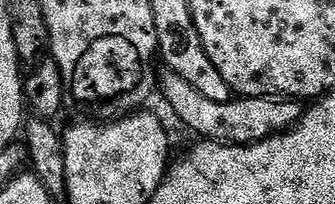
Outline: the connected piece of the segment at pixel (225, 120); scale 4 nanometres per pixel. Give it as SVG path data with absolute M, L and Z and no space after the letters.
M164 71L158 77L159 92L164 92L164 101L172 108L172 113L189 129L192 133L197 133L197 138L206 141L216 141L220 145L253 145L259 141L264 141L268 137L273 137L279 133L286 132L300 121L300 117L304 114L305 106L296 99L281 99L278 97L246 97L243 99L233 99L226 103L214 103L210 99L206 99L206 95L202 95L198 91L194 91L194 87L190 83L186 83L186 79L182 79L182 75L171 71Z

